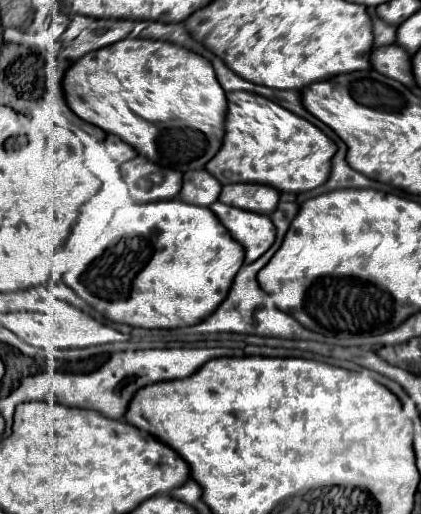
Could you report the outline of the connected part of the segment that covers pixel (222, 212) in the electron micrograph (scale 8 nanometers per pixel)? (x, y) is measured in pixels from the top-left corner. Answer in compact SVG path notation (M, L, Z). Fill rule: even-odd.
M211 203L213 215L227 227L235 241L245 249L245 263L257 261L275 241L275 225L269 217L251 211L241 211L223 203Z

